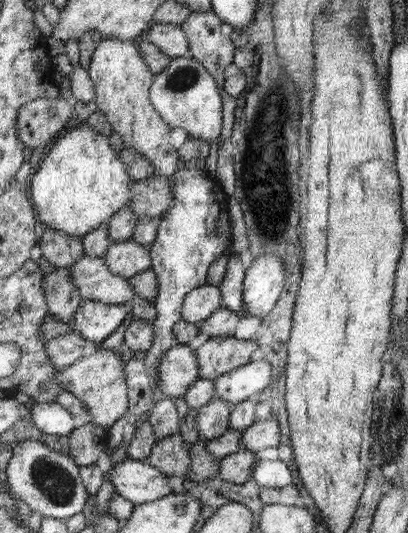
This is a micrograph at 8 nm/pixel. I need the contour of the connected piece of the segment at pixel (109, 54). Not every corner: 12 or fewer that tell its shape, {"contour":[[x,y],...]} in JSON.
{"contour":[[103,38],[93,101],[154,176],[182,159],[149,99],[155,73],[134,40]]}

